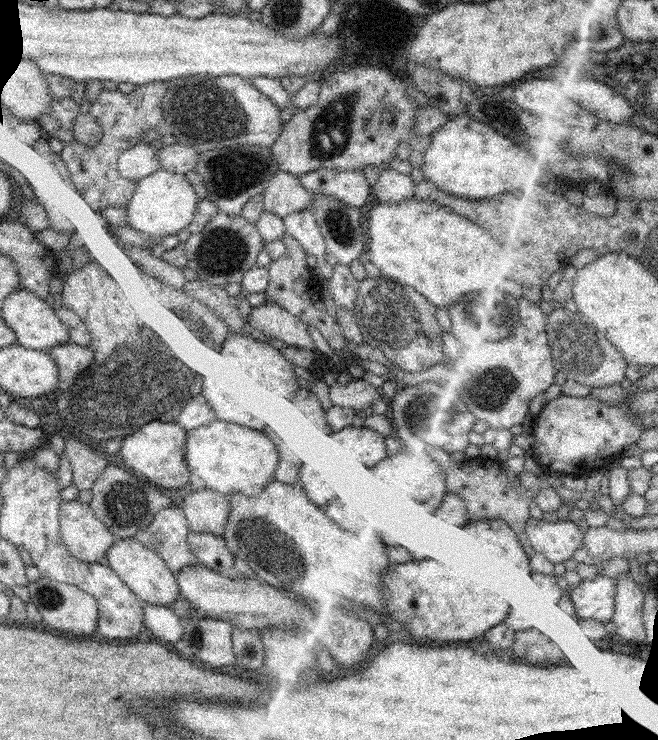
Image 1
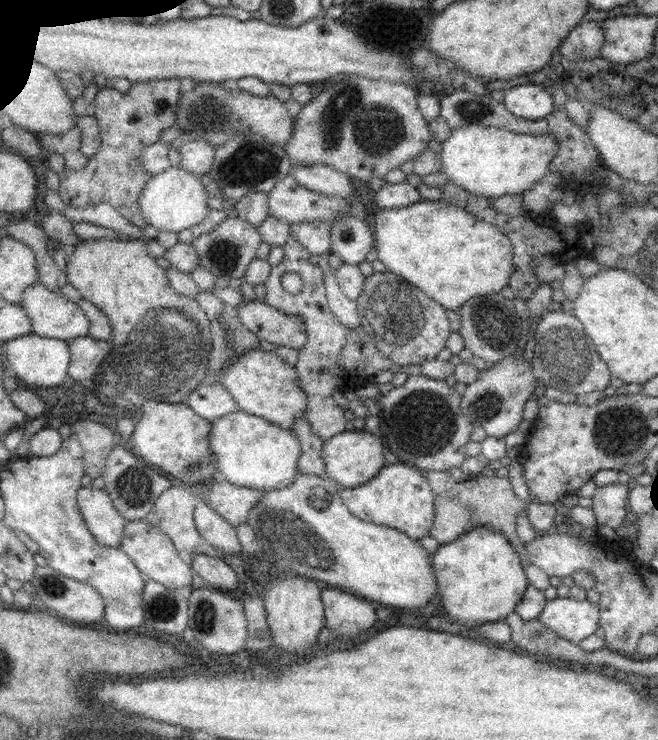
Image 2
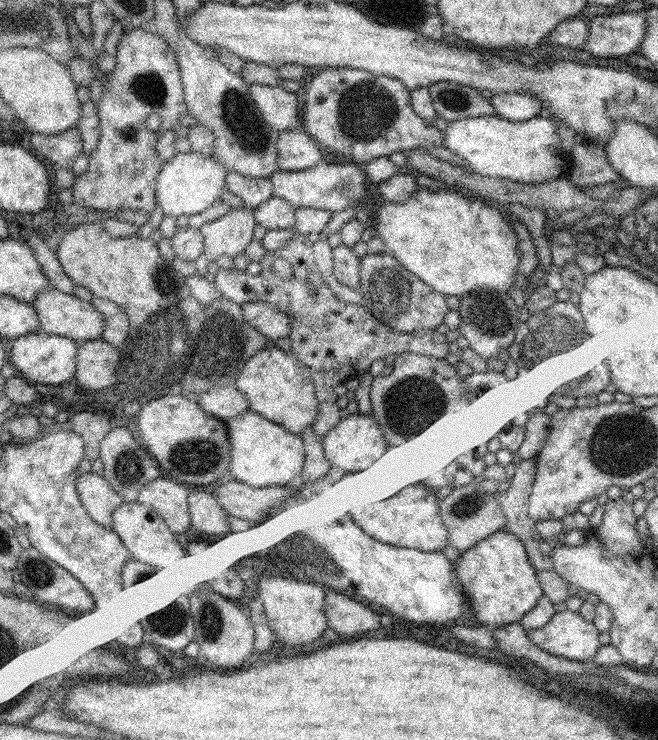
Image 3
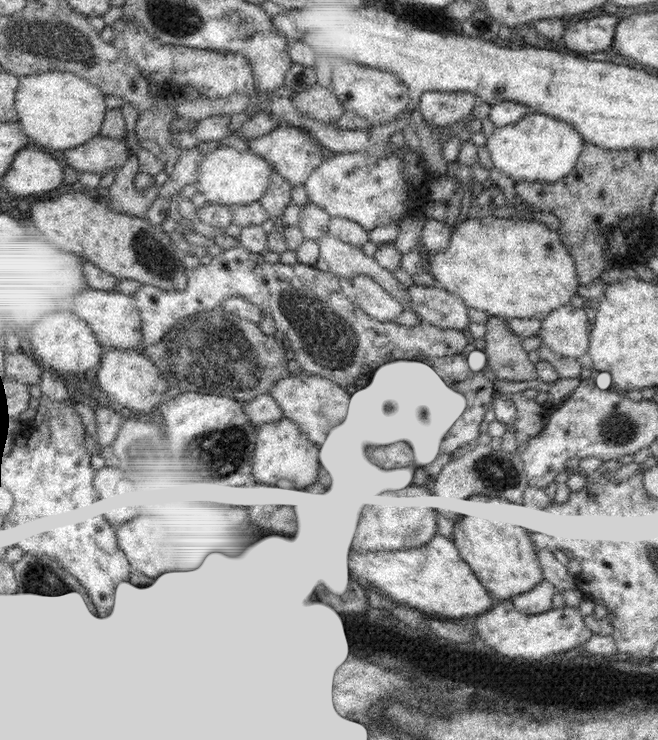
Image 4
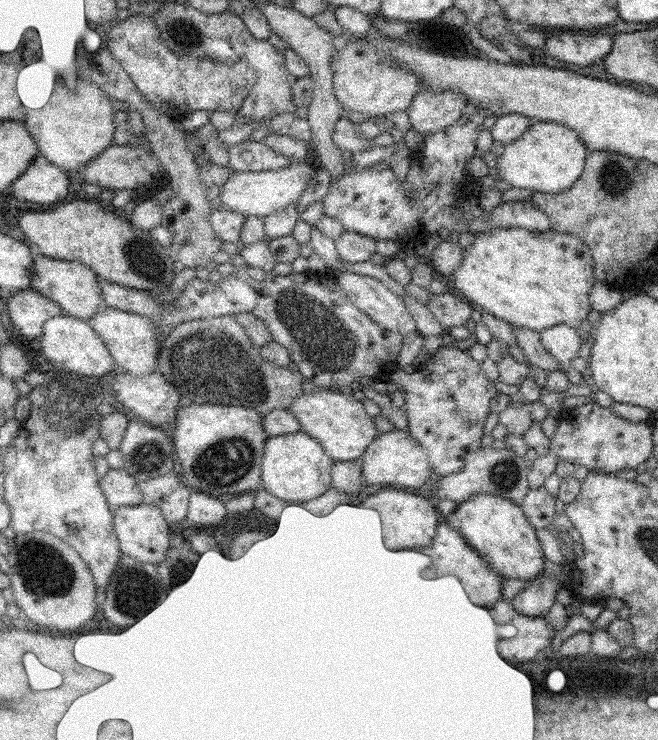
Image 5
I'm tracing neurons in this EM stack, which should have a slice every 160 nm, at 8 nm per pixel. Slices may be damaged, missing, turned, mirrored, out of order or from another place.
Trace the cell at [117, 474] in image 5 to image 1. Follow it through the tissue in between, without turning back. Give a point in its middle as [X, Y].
[85, 534]

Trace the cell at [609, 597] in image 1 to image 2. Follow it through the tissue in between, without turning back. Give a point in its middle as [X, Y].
[573, 620]

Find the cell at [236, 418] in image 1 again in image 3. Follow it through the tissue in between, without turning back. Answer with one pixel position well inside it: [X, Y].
[277, 385]

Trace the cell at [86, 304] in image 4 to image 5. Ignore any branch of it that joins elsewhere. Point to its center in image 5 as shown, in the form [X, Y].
[133, 342]

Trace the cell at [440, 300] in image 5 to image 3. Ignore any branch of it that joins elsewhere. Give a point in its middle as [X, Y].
[401, 301]

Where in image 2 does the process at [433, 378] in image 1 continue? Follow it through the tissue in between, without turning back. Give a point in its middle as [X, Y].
[335, 360]

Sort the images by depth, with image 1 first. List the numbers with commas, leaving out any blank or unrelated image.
1, 2, 3, 4, 5

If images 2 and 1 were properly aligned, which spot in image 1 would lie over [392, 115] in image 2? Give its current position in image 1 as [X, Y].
[397, 113]

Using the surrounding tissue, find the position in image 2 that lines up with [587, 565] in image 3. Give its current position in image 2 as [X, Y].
[580, 552]

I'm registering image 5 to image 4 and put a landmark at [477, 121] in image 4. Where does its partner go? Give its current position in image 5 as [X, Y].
[477, 131]

